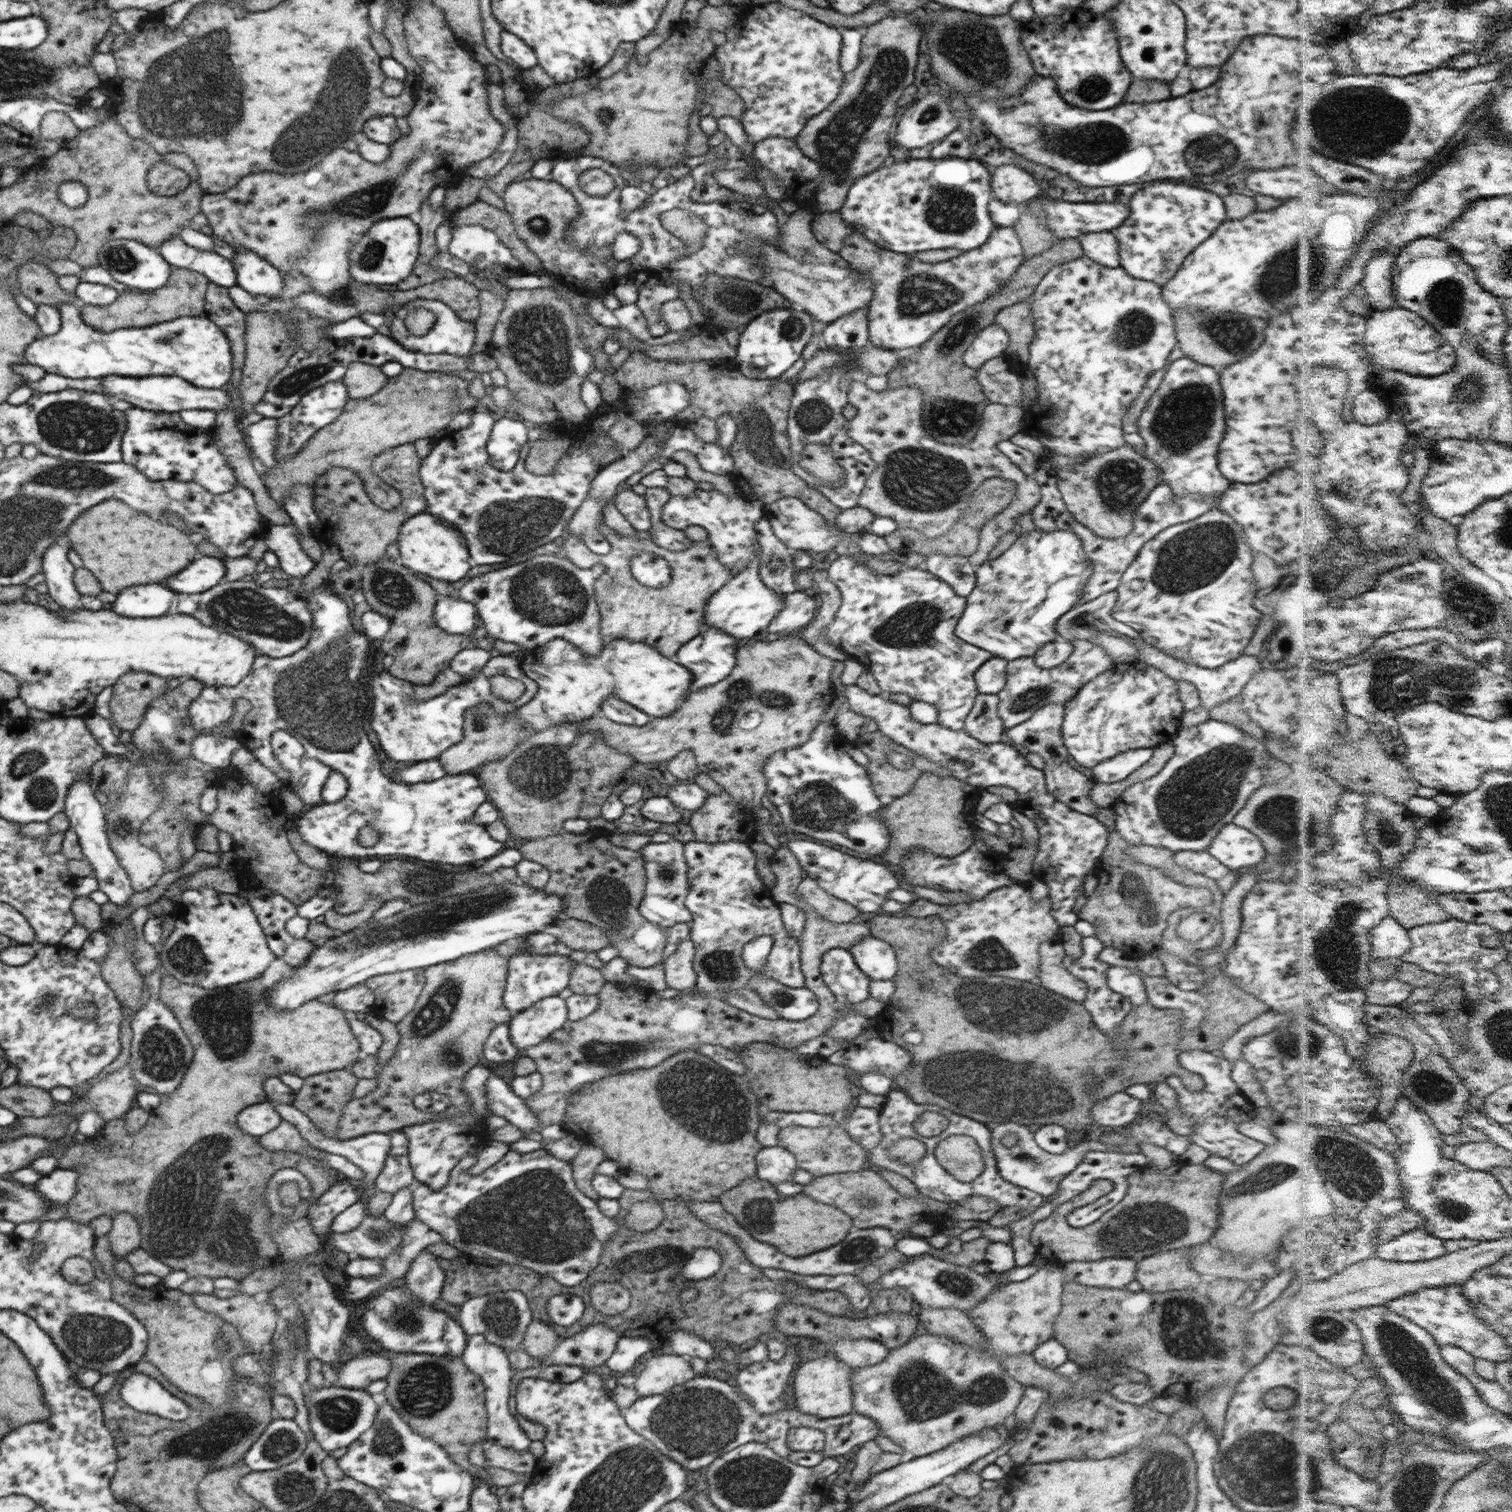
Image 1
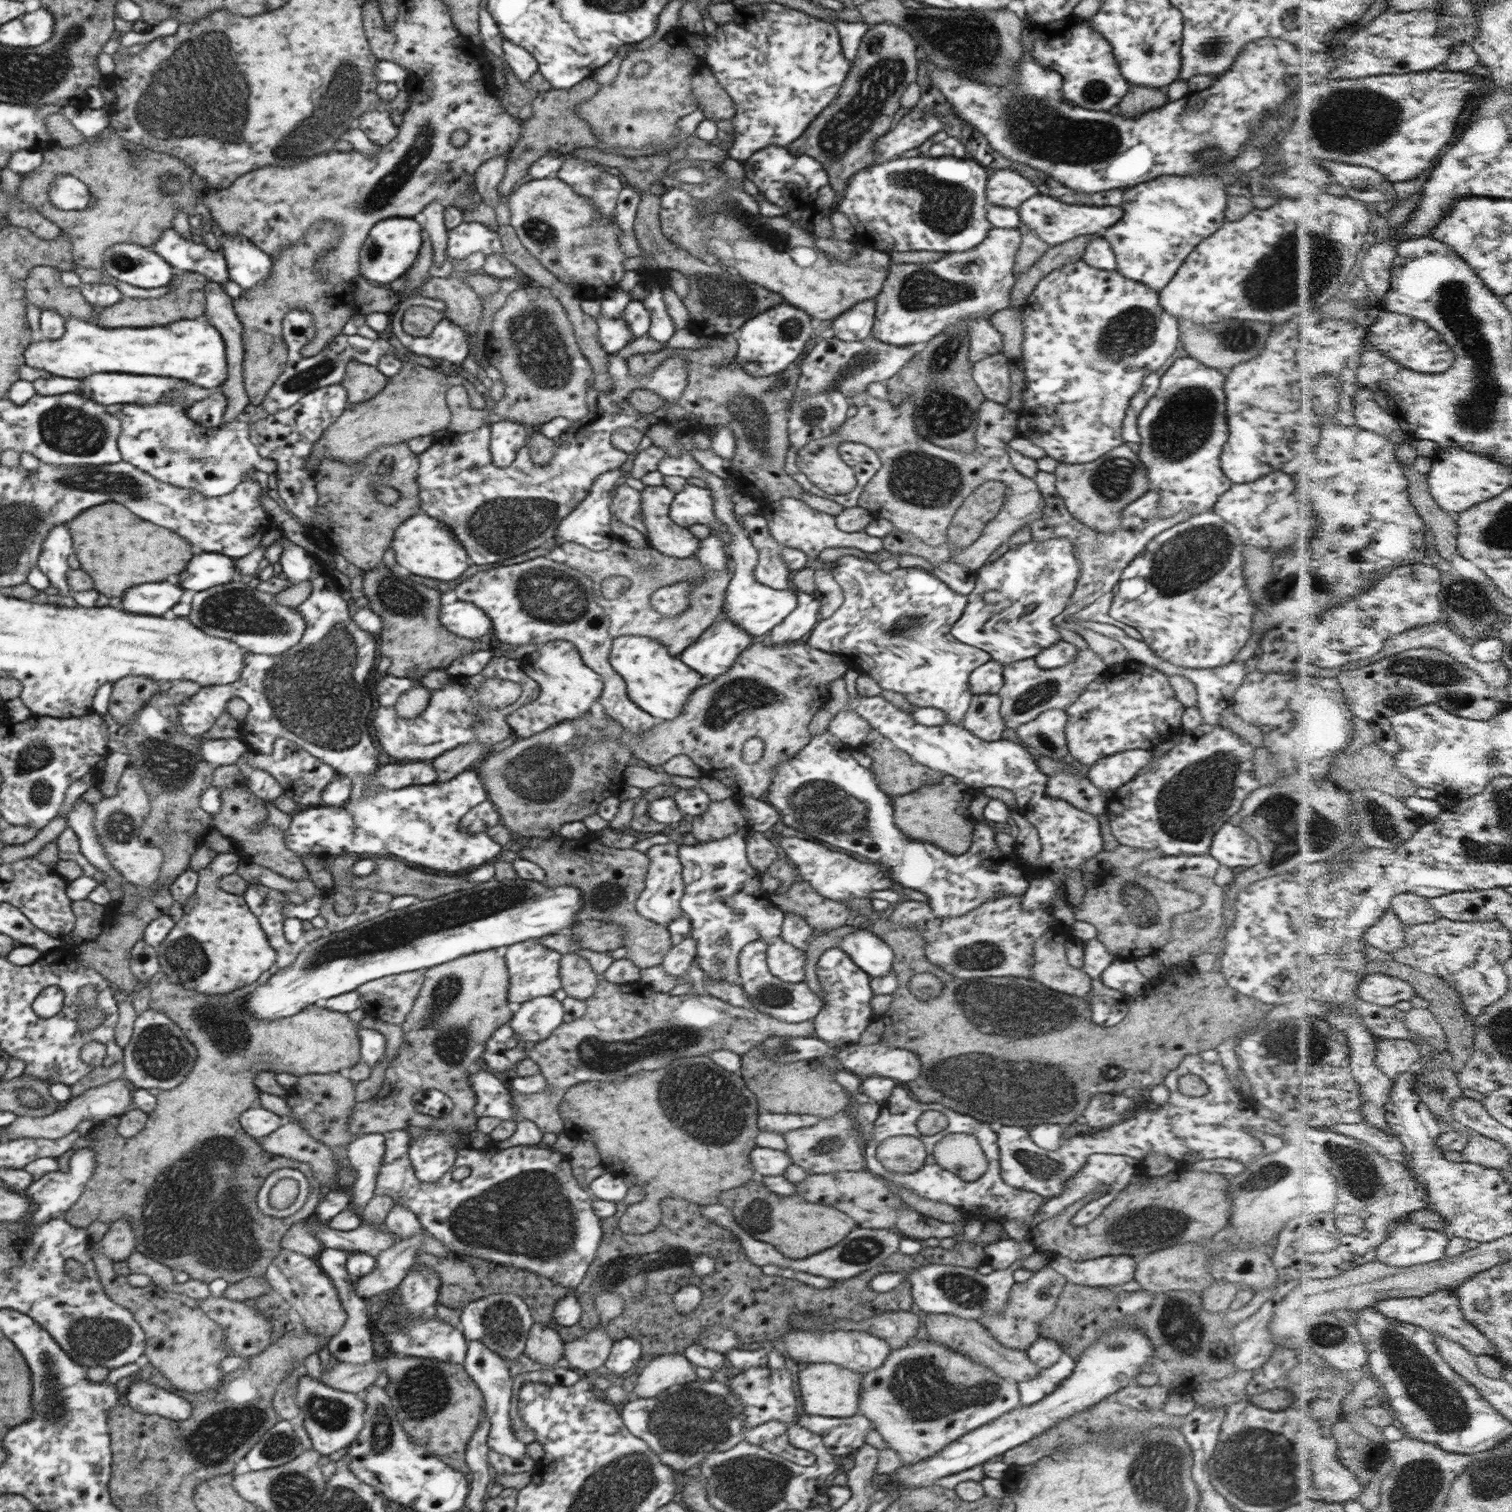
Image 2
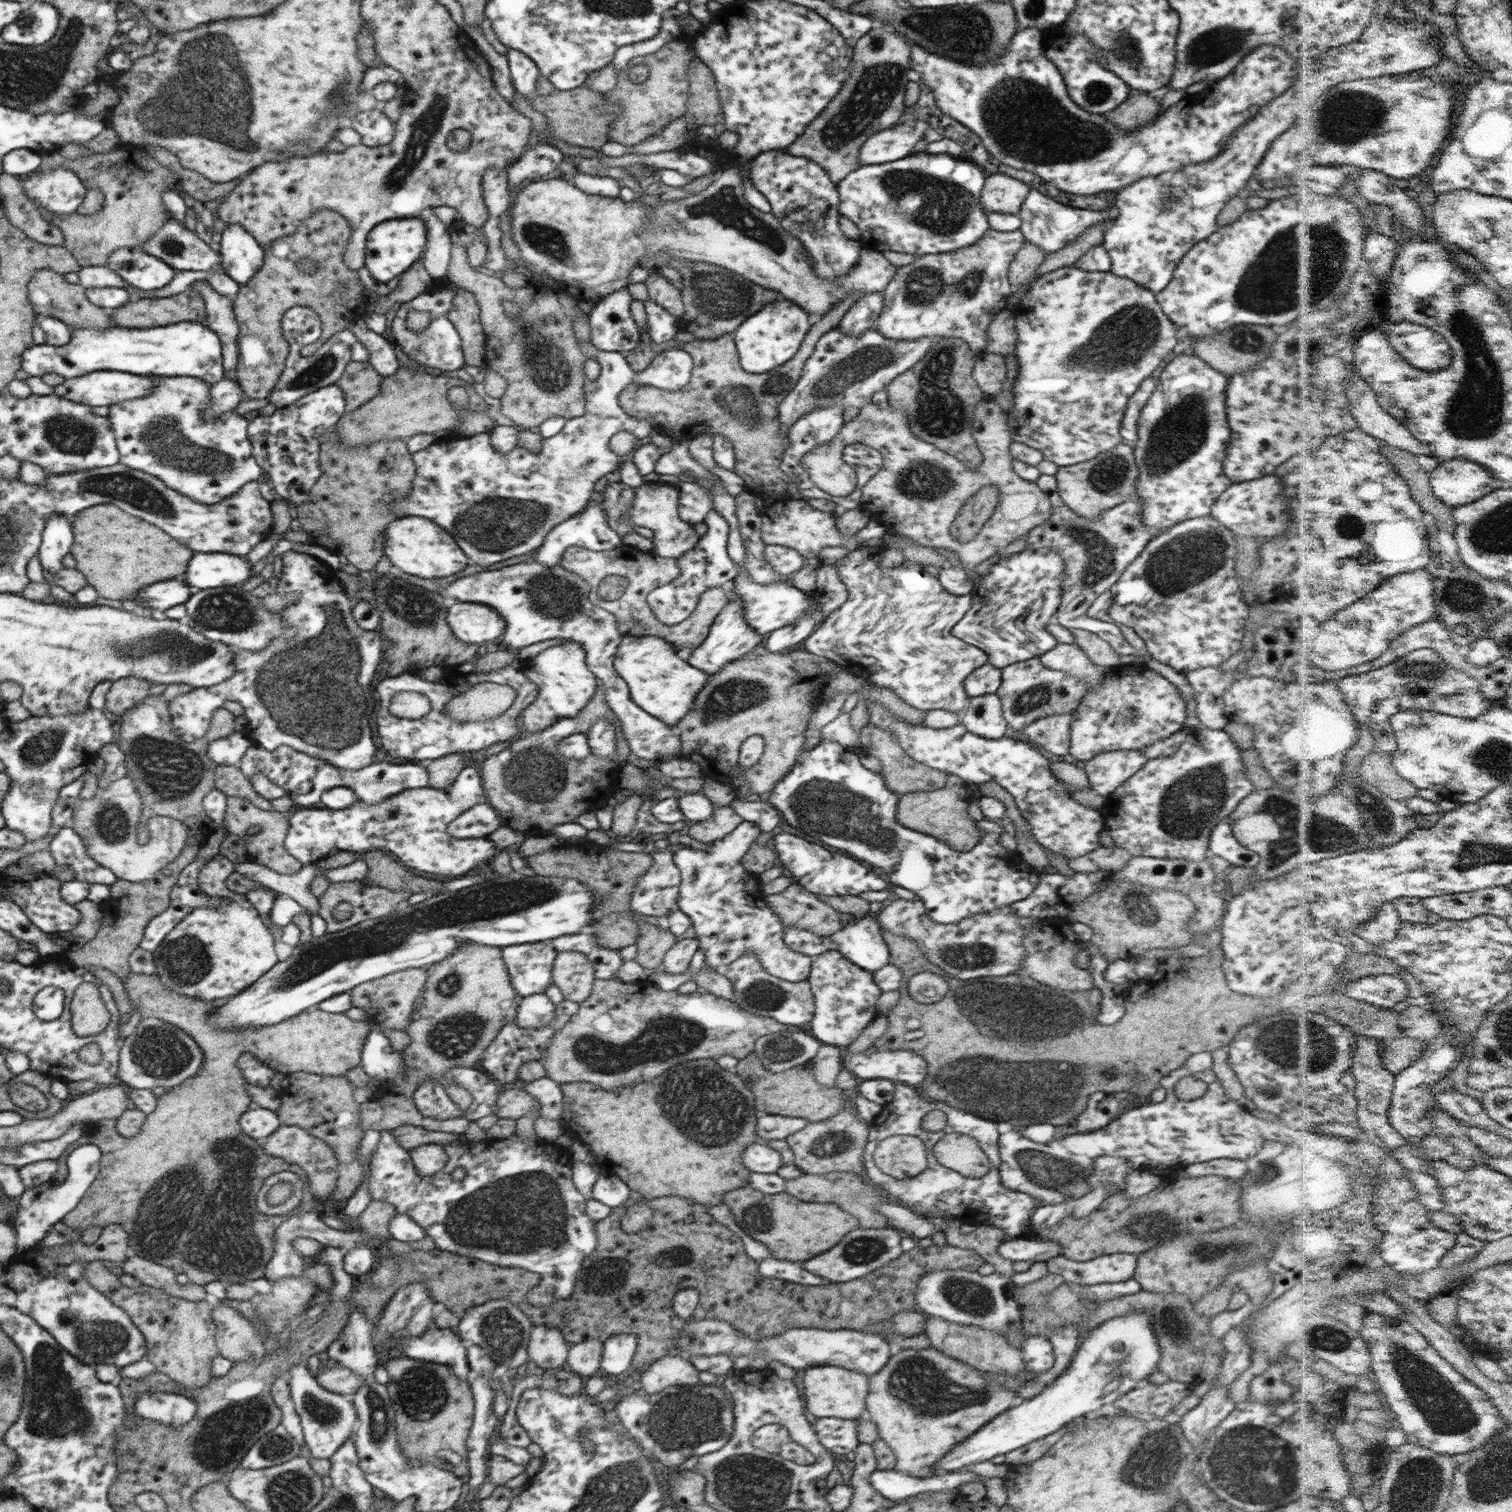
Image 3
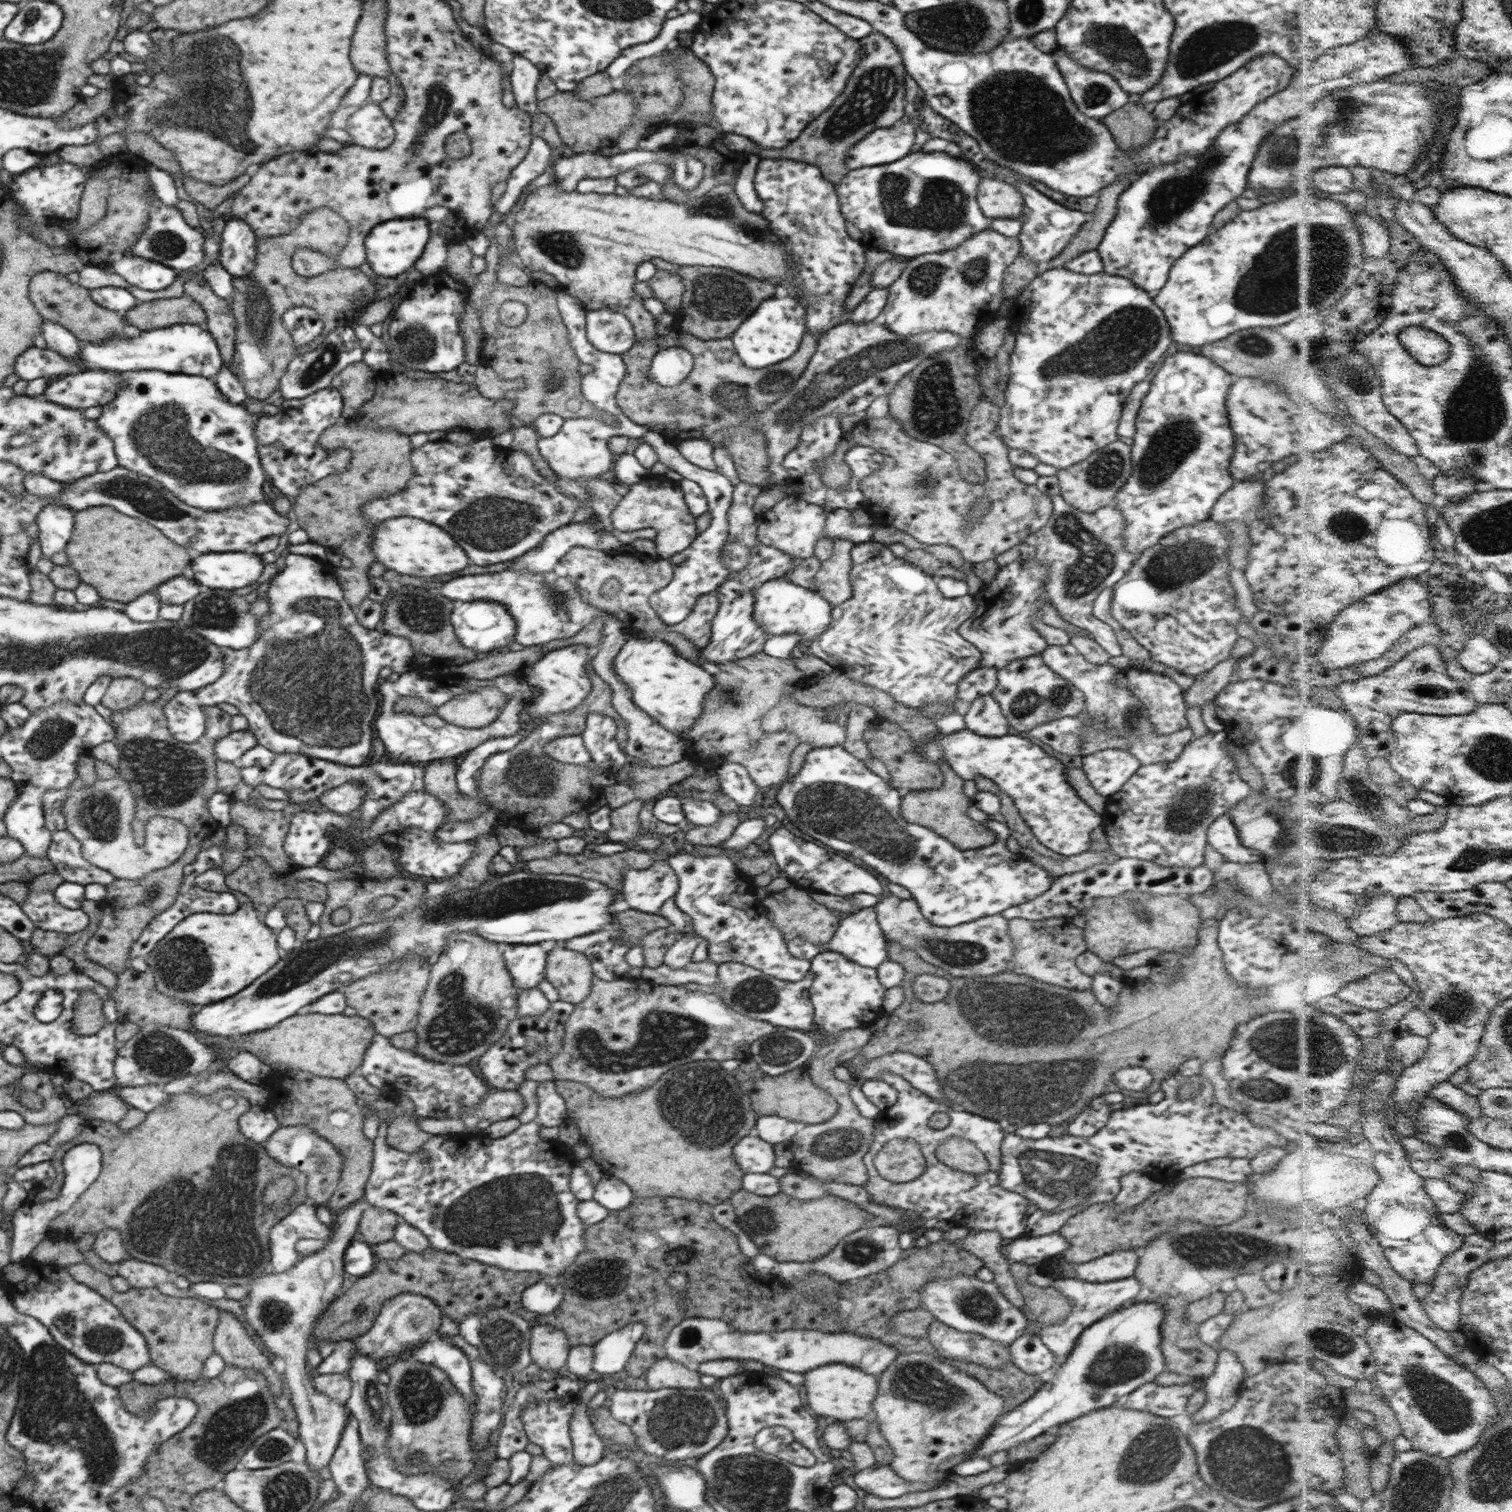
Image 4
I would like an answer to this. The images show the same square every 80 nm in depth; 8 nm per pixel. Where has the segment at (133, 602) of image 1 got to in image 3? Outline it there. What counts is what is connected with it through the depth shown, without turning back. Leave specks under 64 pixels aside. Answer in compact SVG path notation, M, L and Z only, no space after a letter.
M167 580L147 586L139 594L134 594L133 599L137 599L144 607L155 610L159 616L165 609L183 604L192 593L193 590L185 584L185 581Z

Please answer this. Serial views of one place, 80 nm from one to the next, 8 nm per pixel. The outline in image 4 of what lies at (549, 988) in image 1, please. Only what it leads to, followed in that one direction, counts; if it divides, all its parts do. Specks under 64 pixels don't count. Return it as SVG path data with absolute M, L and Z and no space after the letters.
M545 941L537 944L500 946L506 970L516 989L536 987L545 979L546 952L555 947L555 944L553 941Z

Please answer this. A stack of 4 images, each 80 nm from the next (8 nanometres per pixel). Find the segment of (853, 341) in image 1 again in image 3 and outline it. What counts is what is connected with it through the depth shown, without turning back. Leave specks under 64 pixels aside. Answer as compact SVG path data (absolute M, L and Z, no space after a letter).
M880 291L858 298L841 317L837 328L846 335L858 335L868 329L880 315L883 299Z

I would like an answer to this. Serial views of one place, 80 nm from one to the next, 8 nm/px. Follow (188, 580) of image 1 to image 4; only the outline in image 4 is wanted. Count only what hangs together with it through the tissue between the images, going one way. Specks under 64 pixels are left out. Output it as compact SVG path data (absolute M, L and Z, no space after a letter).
M232 552L232 553L207 553L190 559L189 565L193 571L192 579L202 589L235 590L249 586L258 581L263 572L263 563L260 555L253 552Z

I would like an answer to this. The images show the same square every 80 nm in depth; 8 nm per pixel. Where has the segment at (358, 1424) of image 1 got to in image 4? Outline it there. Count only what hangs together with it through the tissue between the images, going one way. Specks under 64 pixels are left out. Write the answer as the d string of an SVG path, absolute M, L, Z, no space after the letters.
M364 1199L355 1200L347 1208L338 1212L331 1236L324 1247L311 1254L300 1256L286 1271L262 1274L251 1280L251 1289L242 1300L243 1315L247 1326L255 1330L256 1340L271 1354L283 1360L284 1381L291 1394L290 1412L298 1422L298 1438L305 1449L305 1463L314 1471L322 1484L326 1469L339 1443L348 1411L340 1402L327 1398L313 1389L312 1377L307 1372L306 1354L309 1350L307 1339L311 1337L313 1324L319 1321L331 1301L347 1285L343 1270L345 1247L357 1237L357 1225L361 1212L368 1205Z

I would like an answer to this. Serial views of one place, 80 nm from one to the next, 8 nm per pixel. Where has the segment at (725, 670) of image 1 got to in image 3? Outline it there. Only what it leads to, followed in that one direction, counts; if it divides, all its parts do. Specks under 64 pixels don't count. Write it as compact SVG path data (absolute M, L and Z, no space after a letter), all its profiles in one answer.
M733 580L728 581L724 585L728 601L713 619L713 624L711 624L710 630L707 632L707 637L699 644L699 648L691 650L691 654L687 658L689 666L695 666L695 668L699 668L703 672L709 672L709 674L716 673L724 664L741 658L741 656L753 650L763 640L763 636L756 634L745 622L742 600L738 594L733 592L733 587Z

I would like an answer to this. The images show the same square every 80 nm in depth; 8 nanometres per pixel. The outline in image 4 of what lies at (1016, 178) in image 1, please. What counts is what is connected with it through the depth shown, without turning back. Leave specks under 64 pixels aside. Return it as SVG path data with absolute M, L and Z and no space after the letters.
M982 178L978 182L976 201L987 218L1017 219L1023 206L1021 194L1011 182L999 178Z

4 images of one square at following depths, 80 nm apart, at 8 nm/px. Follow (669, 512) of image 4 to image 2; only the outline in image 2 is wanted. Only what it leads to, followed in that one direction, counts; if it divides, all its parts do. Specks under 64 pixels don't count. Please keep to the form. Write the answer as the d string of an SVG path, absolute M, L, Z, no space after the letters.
M664 485L645 486L639 492L640 519L646 528L645 538L648 539L649 546L665 556L686 559L698 548L700 540L687 527L679 526L669 518L668 512L673 496L673 492L670 492Z

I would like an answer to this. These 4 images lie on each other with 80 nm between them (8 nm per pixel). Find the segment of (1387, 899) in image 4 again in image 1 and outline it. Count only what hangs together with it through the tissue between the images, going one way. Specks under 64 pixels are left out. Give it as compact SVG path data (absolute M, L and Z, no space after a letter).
M1391 914L1371 931L1370 938L1375 958L1402 957L1413 946L1408 928Z

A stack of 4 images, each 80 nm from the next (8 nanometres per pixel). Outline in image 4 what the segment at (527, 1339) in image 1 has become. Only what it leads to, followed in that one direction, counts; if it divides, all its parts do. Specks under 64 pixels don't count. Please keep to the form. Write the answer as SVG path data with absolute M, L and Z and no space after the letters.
M535 1326L530 1330L528 1354L530 1361L540 1370L561 1368L567 1360L571 1348L561 1330L551 1326Z

